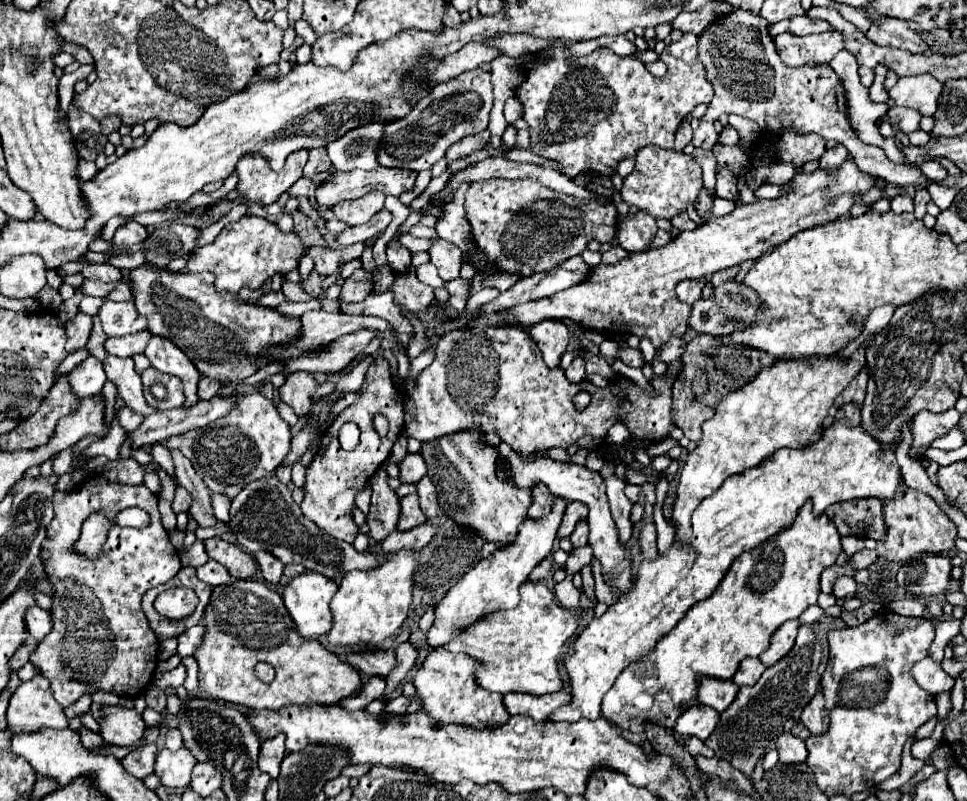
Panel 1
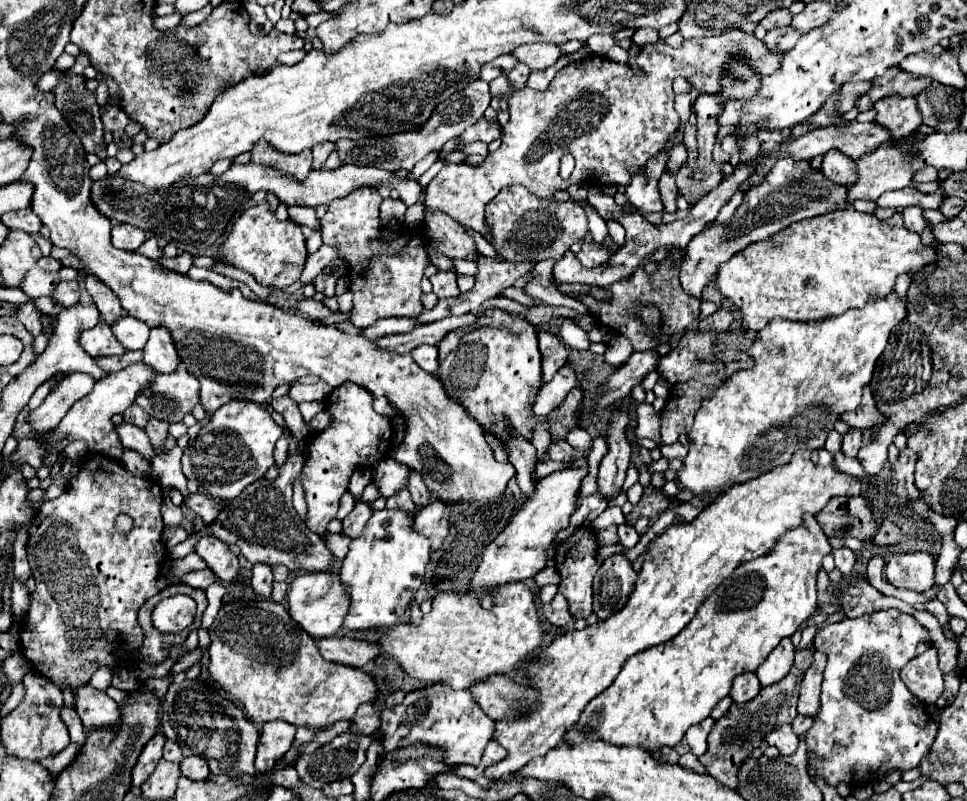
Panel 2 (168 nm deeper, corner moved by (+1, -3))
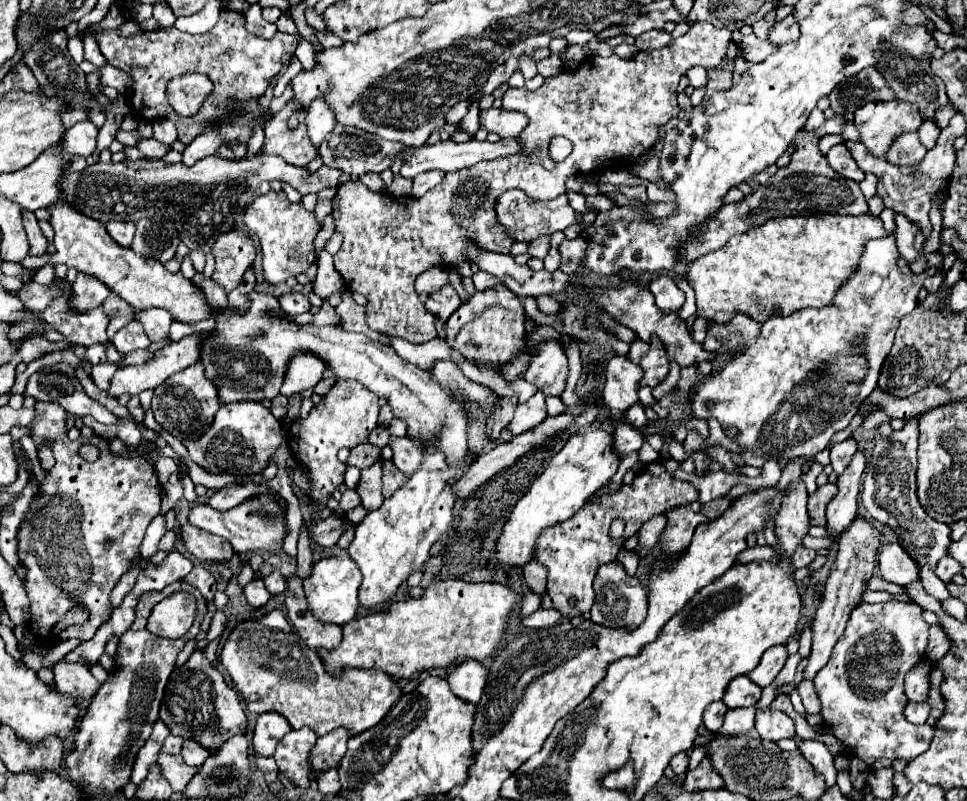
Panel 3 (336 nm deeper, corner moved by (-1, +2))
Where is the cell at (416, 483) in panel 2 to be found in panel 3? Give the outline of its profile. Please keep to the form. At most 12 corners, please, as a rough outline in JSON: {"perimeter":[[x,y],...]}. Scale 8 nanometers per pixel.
{"perimeter":[[390,436],[392,462],[406,476],[420,468],[422,448]]}

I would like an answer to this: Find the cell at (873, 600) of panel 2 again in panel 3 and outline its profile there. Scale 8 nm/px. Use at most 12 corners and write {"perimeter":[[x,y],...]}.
{"perimeter":[[862,516],[840,538],[804,680],[830,660],[881,546]]}

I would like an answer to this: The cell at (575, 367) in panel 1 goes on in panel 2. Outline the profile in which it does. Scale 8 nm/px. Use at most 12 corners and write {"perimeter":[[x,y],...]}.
{"perimeter":[[562,367],[538,389],[532,413],[546,417],[566,399],[576,373]]}

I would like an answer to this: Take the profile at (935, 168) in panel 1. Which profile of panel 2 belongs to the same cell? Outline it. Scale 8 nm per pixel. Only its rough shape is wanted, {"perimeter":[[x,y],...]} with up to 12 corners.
{"perimeter":[[922,167],[914,173],[914,183],[936,181],[934,167]]}

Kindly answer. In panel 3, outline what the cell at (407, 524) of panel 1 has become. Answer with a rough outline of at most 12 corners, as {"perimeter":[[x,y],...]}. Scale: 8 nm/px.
{"perimeter":[[384,460],[384,496],[390,498],[406,478],[392,460]]}

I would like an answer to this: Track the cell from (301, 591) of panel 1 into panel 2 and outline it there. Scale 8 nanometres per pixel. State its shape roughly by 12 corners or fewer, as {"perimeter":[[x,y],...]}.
{"perimeter":[[334,571],[302,573],[290,615],[312,637],[340,631],[350,595]]}

